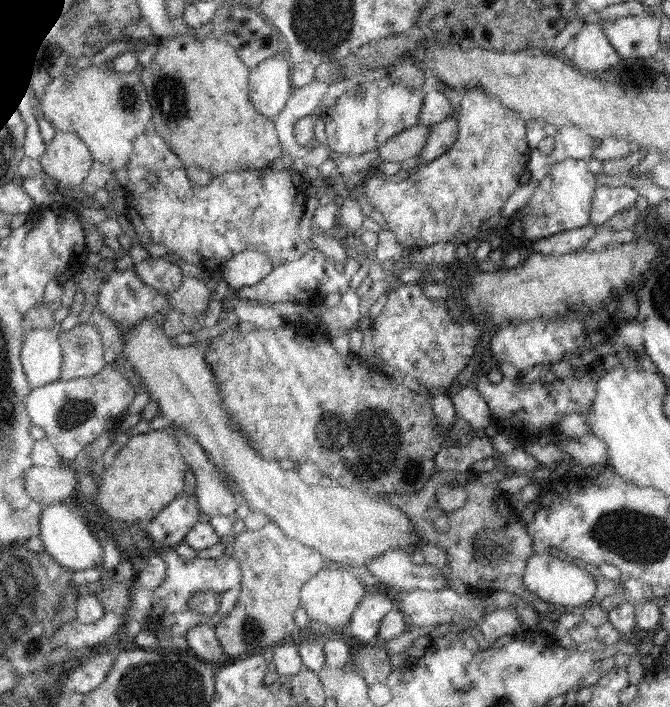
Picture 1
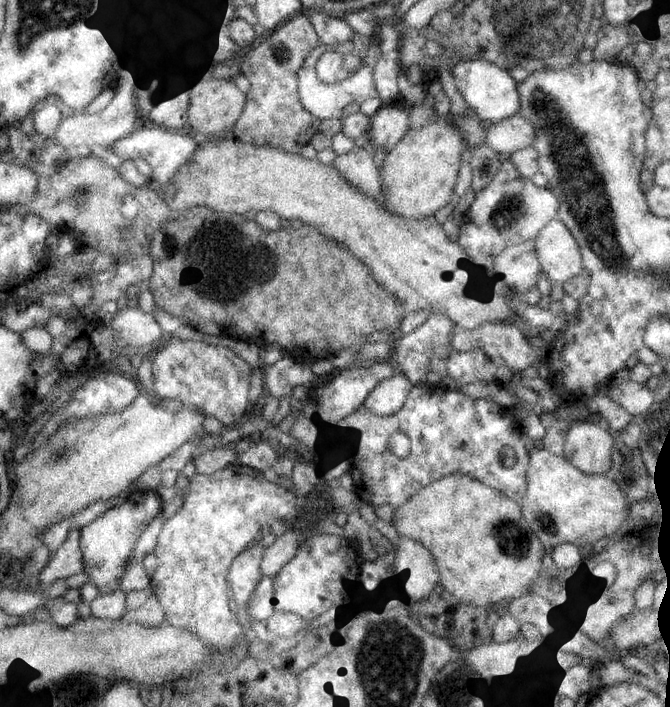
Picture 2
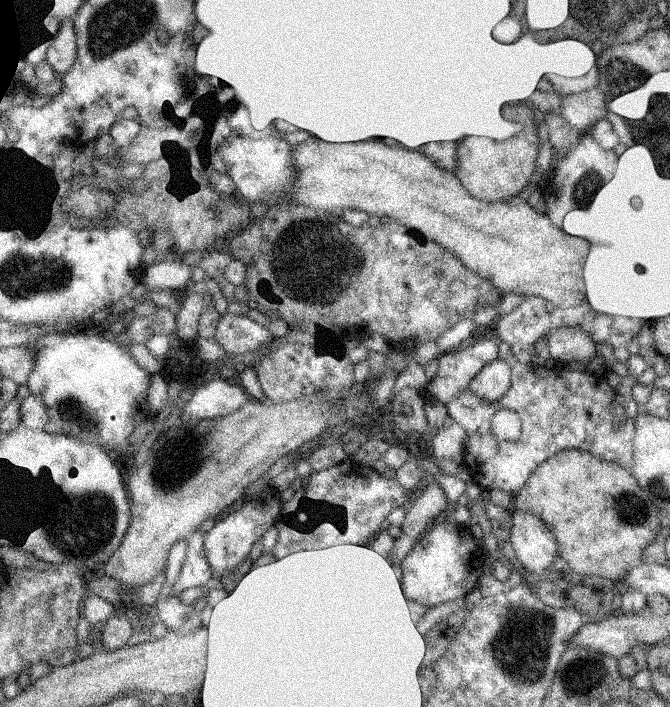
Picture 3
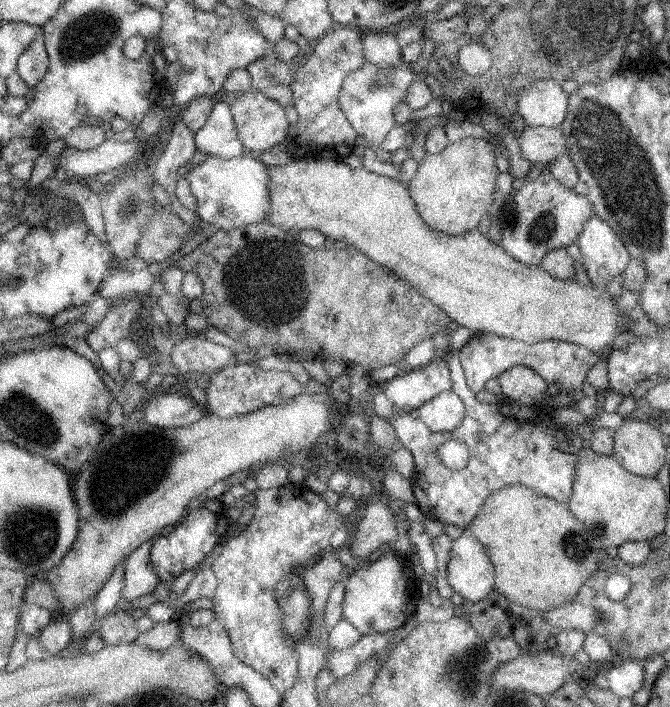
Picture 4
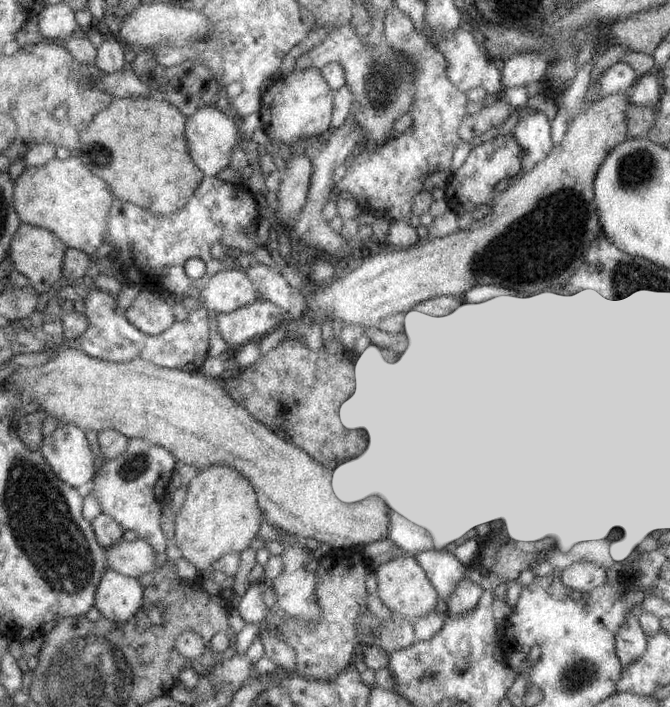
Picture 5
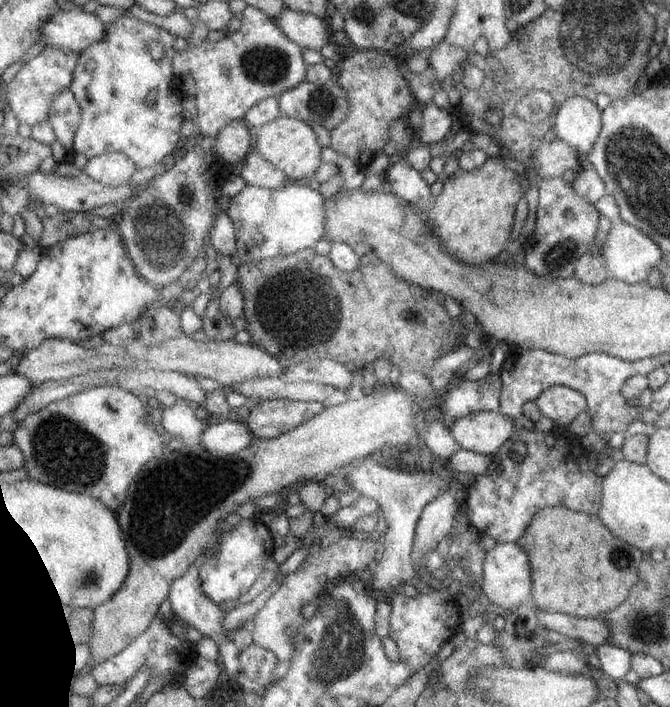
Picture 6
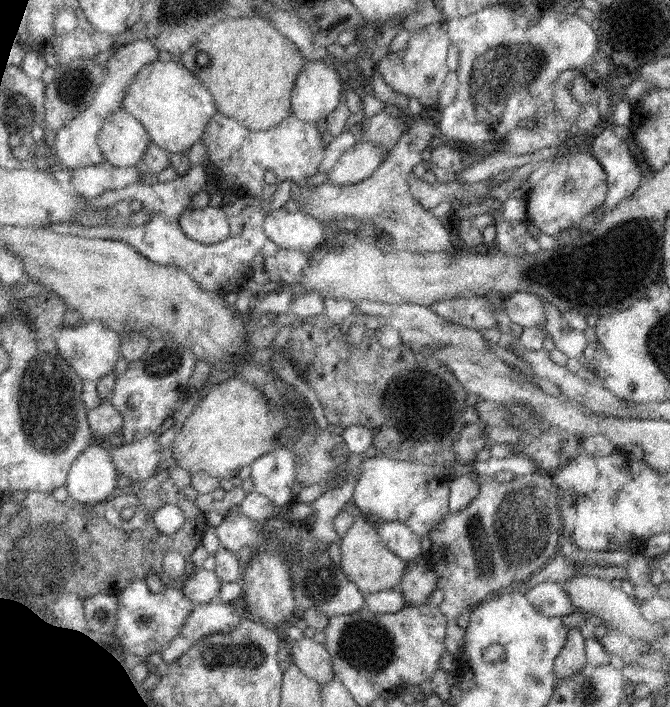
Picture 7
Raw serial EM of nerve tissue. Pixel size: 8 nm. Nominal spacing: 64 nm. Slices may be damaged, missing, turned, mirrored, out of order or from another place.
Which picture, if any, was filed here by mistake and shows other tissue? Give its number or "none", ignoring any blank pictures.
none

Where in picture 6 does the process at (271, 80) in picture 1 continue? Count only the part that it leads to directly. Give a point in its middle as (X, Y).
(507, 580)

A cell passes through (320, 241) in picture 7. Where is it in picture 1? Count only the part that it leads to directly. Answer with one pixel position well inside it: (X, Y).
(249, 266)

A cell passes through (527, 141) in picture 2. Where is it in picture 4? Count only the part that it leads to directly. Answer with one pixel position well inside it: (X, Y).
(540, 146)

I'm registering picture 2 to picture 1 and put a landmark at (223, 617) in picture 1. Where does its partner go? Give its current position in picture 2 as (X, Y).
(313, 54)

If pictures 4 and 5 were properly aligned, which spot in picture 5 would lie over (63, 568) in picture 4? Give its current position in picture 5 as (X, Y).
(612, 145)

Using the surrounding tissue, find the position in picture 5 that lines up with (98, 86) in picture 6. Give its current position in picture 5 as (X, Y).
(593, 658)

